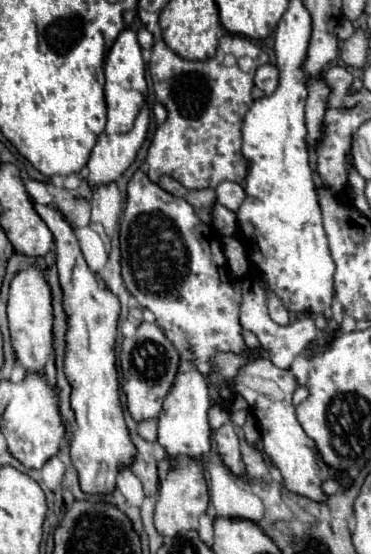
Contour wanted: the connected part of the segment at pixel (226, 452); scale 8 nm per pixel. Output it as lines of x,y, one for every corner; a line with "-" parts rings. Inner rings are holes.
227,423
221,429
217,429
215,441
217,441
217,449
219,449
223,463
235,475
243,475
243,463
241,463
241,453
239,453
239,437
237,437
237,431
233,429
233,425

